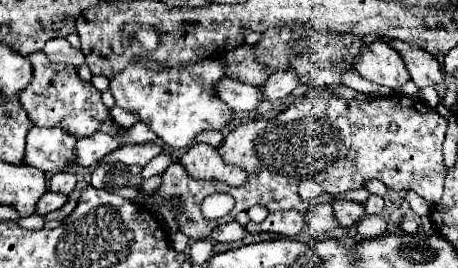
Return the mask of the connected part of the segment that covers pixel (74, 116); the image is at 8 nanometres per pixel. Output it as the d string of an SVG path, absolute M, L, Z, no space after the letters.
M36 50L26 56L32 64L32 82L30 86L20 94L22 108L26 110L28 118L36 126L62 126L64 130L70 130L70 134L82 138L92 136L94 132L108 132L118 134L122 128L114 126L108 116L108 108L102 104L100 92L90 84L78 78L76 70L72 66L52 64L42 50Z

